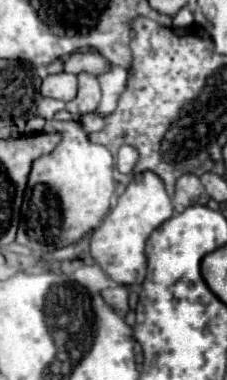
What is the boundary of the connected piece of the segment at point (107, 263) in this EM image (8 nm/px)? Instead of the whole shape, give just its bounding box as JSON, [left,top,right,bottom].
[91,173,173,285]

